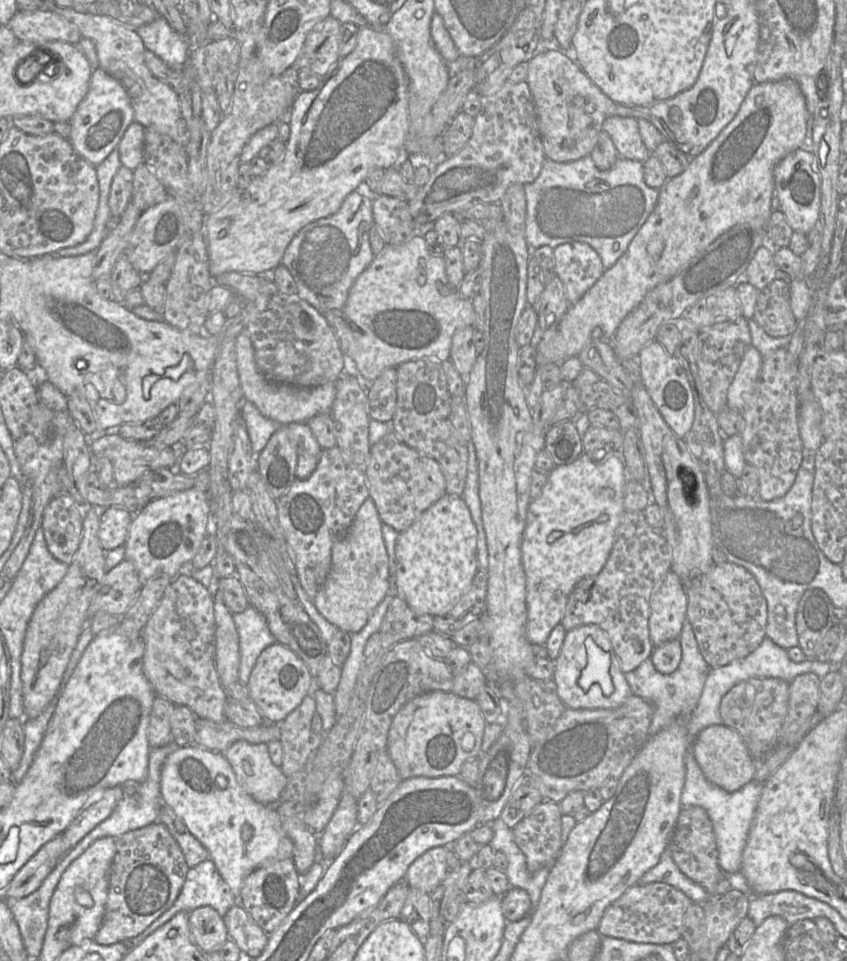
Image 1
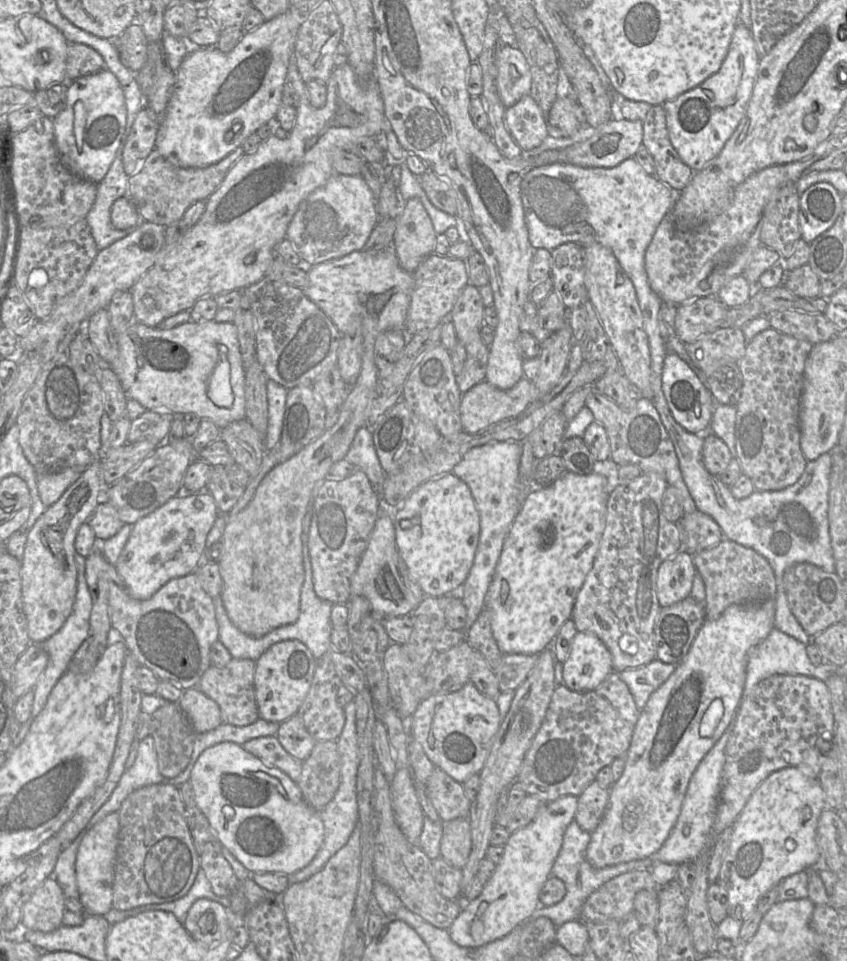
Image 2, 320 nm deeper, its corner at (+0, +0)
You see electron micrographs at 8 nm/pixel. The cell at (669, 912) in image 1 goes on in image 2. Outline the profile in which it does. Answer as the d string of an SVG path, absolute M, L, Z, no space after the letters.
M649 870L622 873L593 892L581 911L584 923L601 923L610 919L621 921L634 912L634 898L643 889L659 891L661 887Z

